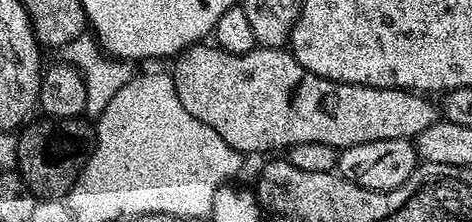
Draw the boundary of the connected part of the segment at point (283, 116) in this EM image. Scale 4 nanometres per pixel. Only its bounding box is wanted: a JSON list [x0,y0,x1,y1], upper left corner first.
[172,44,443,156]

